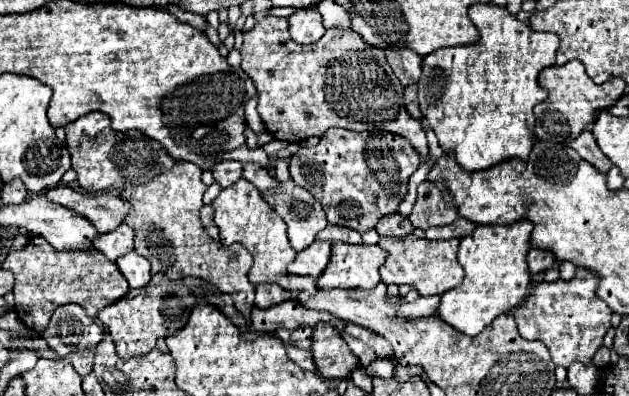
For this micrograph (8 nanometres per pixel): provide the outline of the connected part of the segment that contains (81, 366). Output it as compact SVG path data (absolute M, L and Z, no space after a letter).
M94 351L70 353L66 359L74 365L74 369L76 369L82 377L86 377L86 375L90 375L90 373L92 373L92 359L94 359Z

